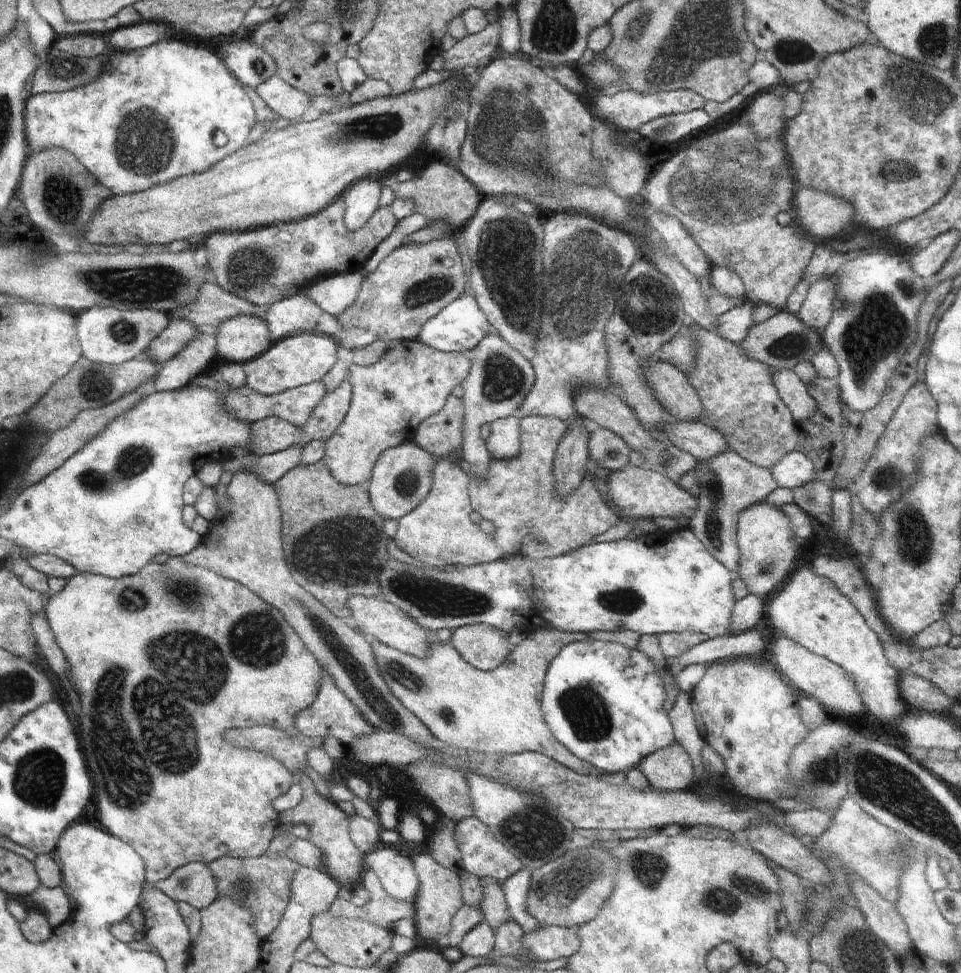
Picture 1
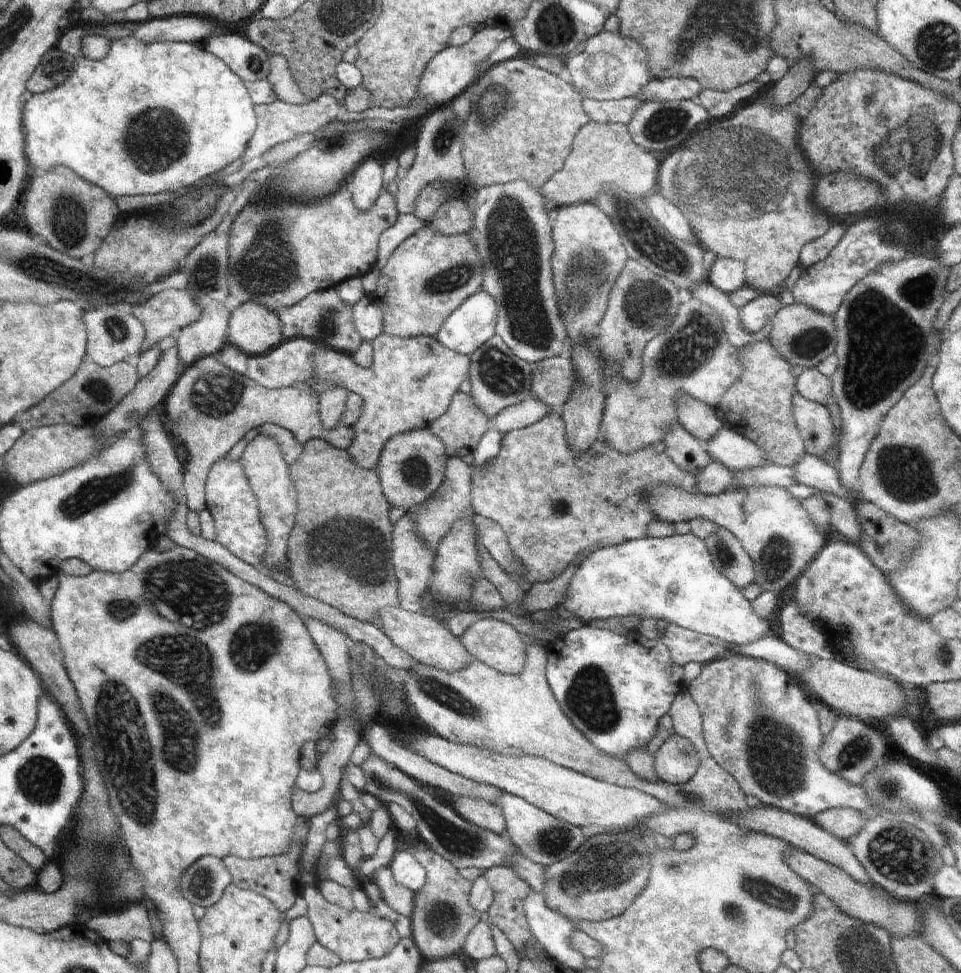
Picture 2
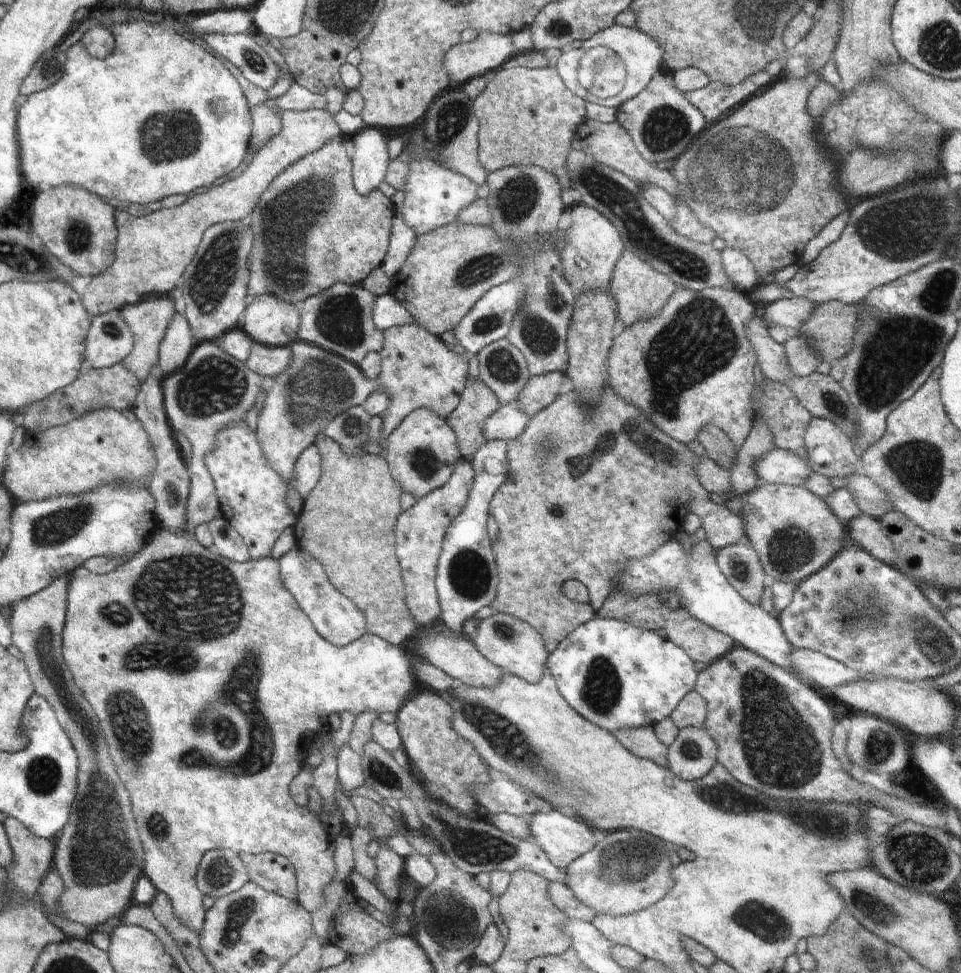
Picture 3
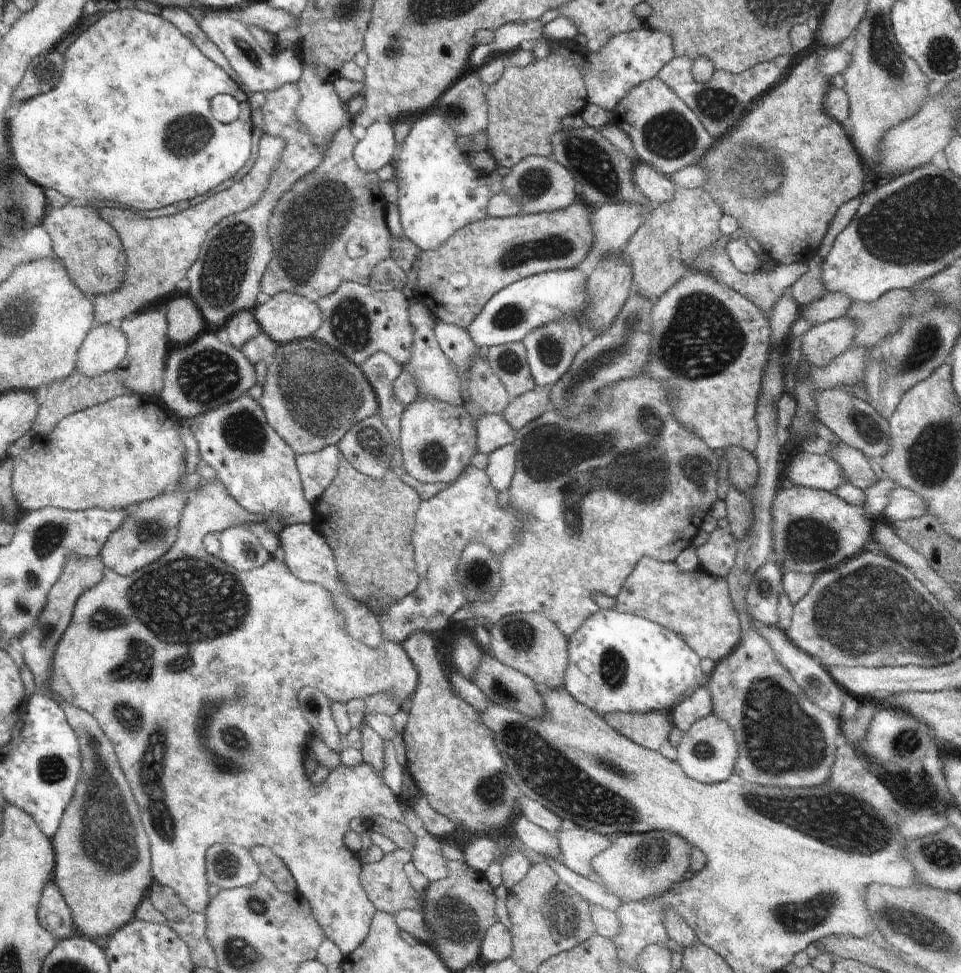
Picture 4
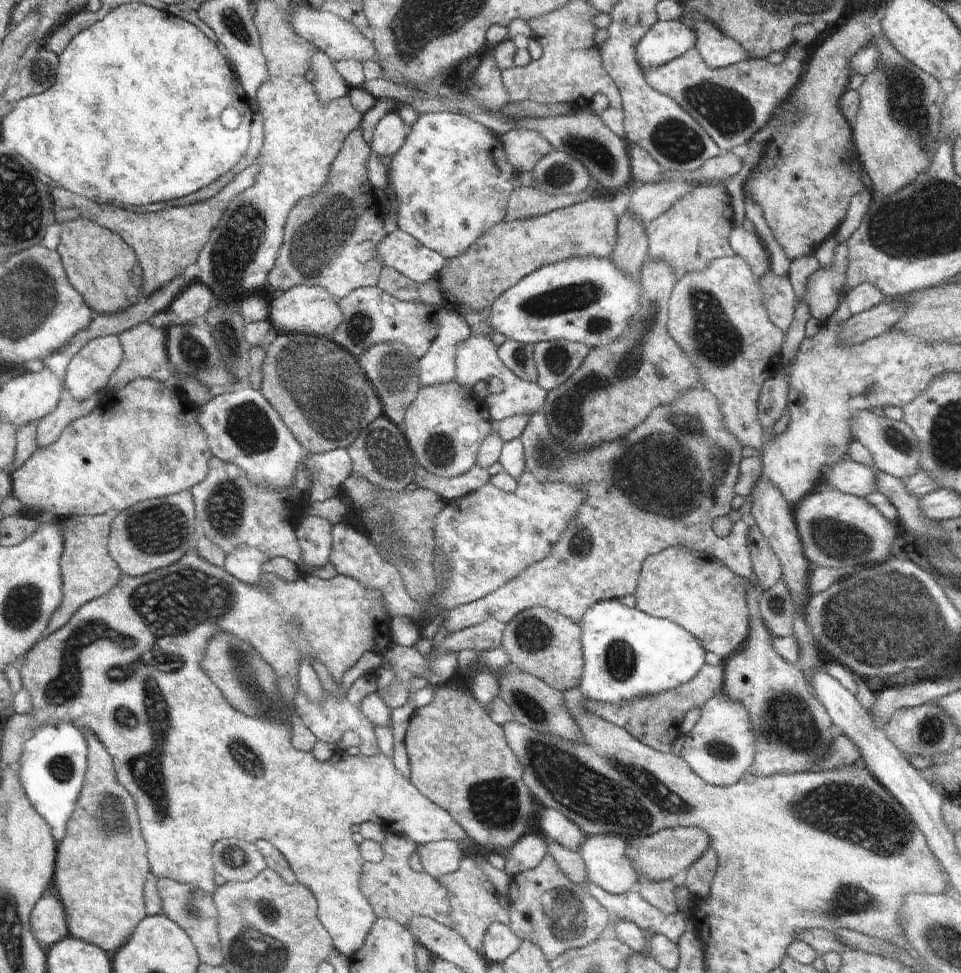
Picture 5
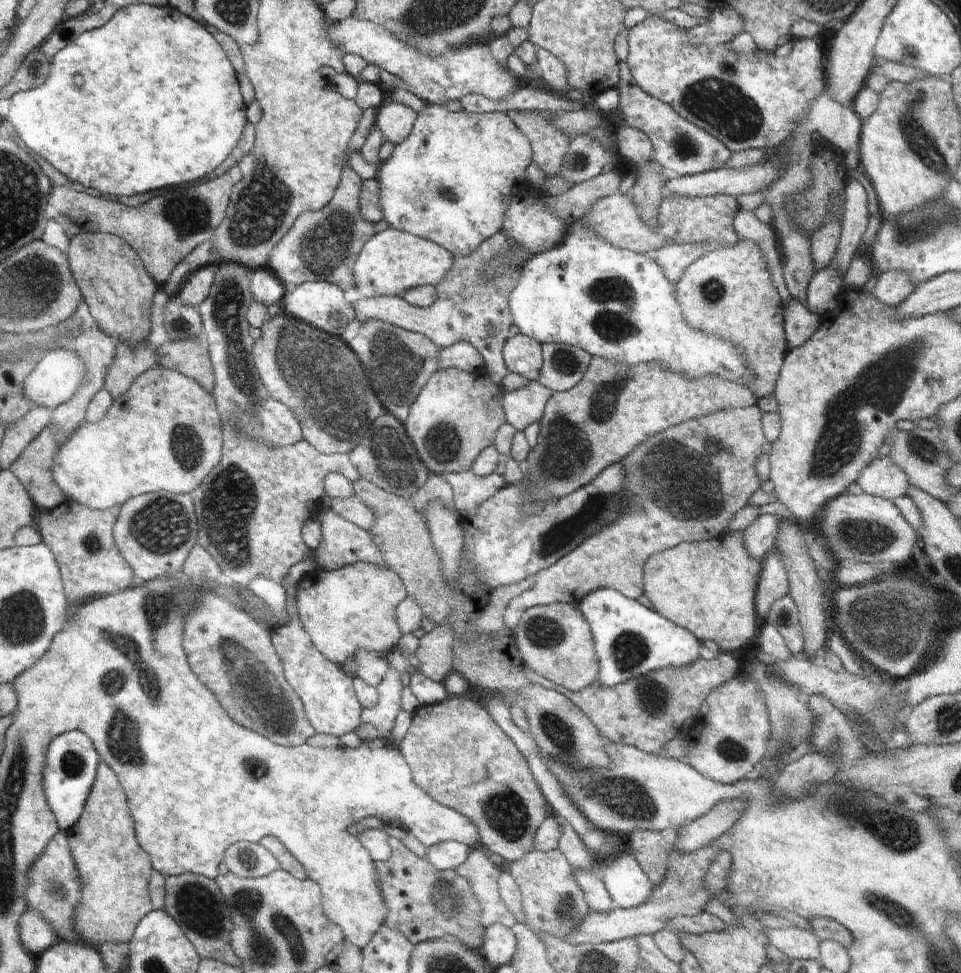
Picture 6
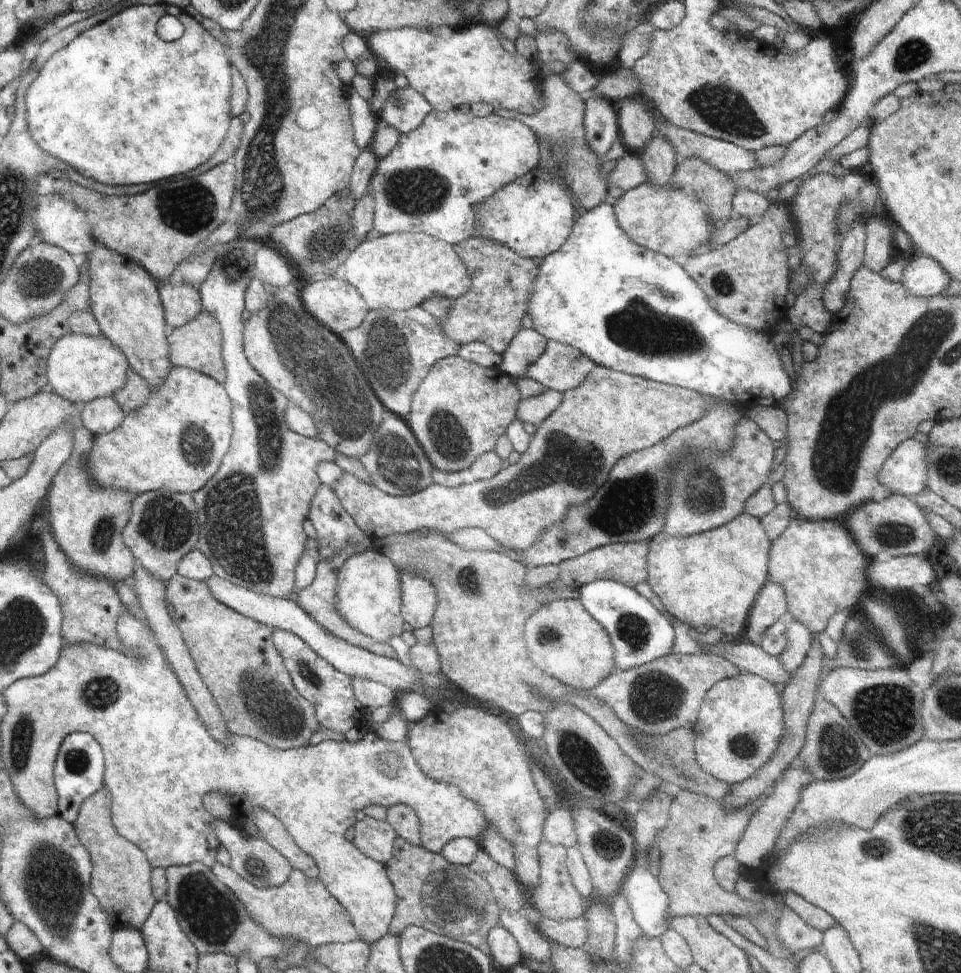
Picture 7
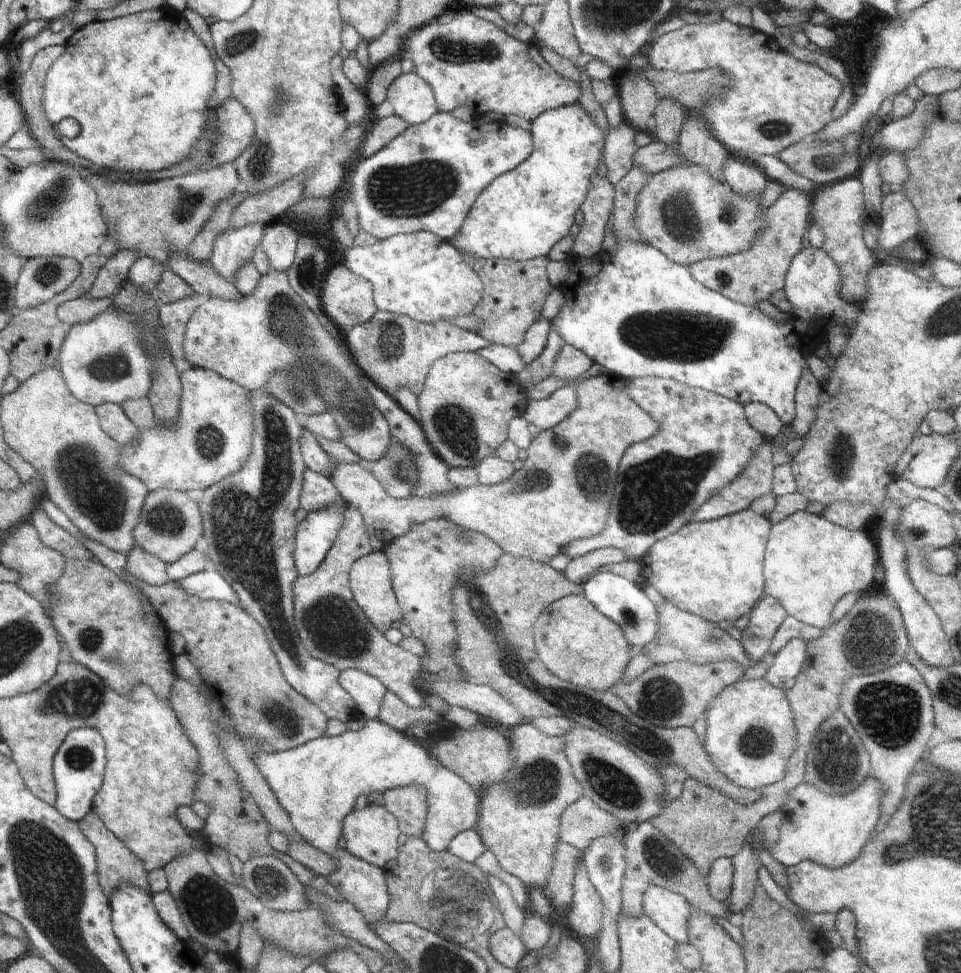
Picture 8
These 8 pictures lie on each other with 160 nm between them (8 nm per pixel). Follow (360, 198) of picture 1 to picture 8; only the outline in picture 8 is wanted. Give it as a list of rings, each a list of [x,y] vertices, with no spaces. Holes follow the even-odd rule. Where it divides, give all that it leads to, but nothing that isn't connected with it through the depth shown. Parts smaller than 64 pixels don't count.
[[[416,71],[397,76],[387,90],[387,100],[394,108],[394,115],[405,120],[409,126],[426,122],[439,112],[429,84]]]

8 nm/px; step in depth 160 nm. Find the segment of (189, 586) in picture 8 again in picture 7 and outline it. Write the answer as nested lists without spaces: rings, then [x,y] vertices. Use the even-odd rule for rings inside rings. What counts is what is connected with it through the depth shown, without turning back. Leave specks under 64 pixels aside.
[[[212,575],[208,580],[205,580],[206,586],[210,589],[212,596],[238,611],[240,614],[254,619],[260,624],[269,626],[272,630],[285,630],[299,636],[318,656],[327,660],[334,668],[349,676],[350,679],[368,679],[378,681],[379,683],[389,686],[395,693],[398,690],[409,690],[410,692],[421,692],[430,697],[446,697],[452,698],[452,691],[455,686],[442,674],[417,673],[414,669],[403,665],[398,658],[389,659],[378,656],[372,651],[355,647],[345,640],[335,637],[328,632],[319,622],[316,622],[309,614],[306,614],[298,606],[298,603],[290,599],[274,598],[265,594],[258,594],[253,590],[236,586],[232,582],[220,578],[218,575]]]

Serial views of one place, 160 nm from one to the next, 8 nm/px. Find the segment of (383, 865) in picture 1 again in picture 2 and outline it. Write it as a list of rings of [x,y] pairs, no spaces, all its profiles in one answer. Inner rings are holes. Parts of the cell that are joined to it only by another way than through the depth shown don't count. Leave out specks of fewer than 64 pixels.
[[[398,848],[388,868],[398,884],[408,887],[412,892],[419,891],[426,882],[424,867],[406,850]]]

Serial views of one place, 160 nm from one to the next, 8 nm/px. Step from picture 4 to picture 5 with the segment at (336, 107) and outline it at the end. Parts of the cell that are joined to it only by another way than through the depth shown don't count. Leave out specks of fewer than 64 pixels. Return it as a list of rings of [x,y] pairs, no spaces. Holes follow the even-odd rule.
[[[320,50],[311,56],[311,70],[316,74],[316,79],[311,83],[318,98],[324,102],[346,97],[351,89],[334,68],[333,61]]]

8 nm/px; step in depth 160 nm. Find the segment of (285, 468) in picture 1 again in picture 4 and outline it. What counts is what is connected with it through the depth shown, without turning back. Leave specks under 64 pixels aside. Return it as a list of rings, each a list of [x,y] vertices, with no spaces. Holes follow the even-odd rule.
[[[204,330],[189,343],[173,346],[166,356],[164,386],[158,395],[162,405],[176,413],[180,418],[202,414],[212,407],[233,401],[247,392],[257,383],[254,365],[242,354],[242,351],[232,345],[220,341],[212,330]],[[220,482],[209,483],[203,487],[200,485],[198,488],[195,488],[194,494],[188,499],[188,504],[181,514],[179,525],[177,526],[177,539],[159,559],[127,577],[123,577],[113,570],[106,569],[104,578],[96,586],[82,594],[76,601],[72,620],[51,656],[51,677],[47,680],[47,686],[50,691],[63,697],[72,706],[91,714],[100,725],[100,728],[104,730],[104,734],[110,739],[114,750],[116,750],[116,756],[120,760],[120,768],[124,770],[124,774],[126,774],[126,778],[130,782],[130,788],[134,792],[134,798],[136,798],[136,802],[140,806],[140,818],[142,818],[142,824],[144,824],[146,834],[150,838],[153,878],[160,884],[171,888],[184,906],[187,906],[192,912],[204,913],[210,902],[211,898],[208,895],[208,886],[210,884],[207,880],[205,869],[205,854],[209,846],[216,844],[216,842],[232,842],[232,844],[238,844],[238,846],[245,849],[251,849],[253,846],[262,844],[284,860],[284,864],[288,866],[288,870],[294,876],[297,892],[309,902],[313,917],[322,927],[322,930],[324,930],[324,934],[340,948],[342,954],[350,954],[368,936],[372,917],[377,911],[359,881],[361,868],[363,867],[362,862],[360,862],[357,854],[350,851],[344,843],[344,834],[350,830],[349,824],[354,820],[354,817],[372,819],[375,816],[383,816],[391,821],[404,823],[405,813],[410,808],[420,819],[424,828],[432,836],[442,841],[445,839],[449,840],[448,836],[451,836],[451,840],[457,826],[449,818],[446,818],[443,814],[436,812],[432,806],[429,806],[424,796],[404,798],[394,795],[390,787],[384,782],[384,779],[378,773],[375,773],[374,767],[364,760],[355,767],[347,767],[341,764],[337,768],[330,770],[331,774],[324,783],[315,785],[309,780],[306,774],[305,762],[306,744],[311,740],[311,726],[301,713],[297,697],[298,691],[304,687],[318,689],[328,697],[331,704],[334,701],[346,704],[352,699],[365,699],[367,696],[382,691],[392,691],[393,699],[401,706],[402,701],[406,697],[410,697],[416,690],[417,670],[402,644],[383,641],[377,649],[372,650],[363,642],[353,639],[345,631],[345,618],[333,605],[333,596],[330,594],[330,591],[326,590],[320,583],[302,582],[287,569],[284,563],[274,558],[274,556],[271,556],[270,560],[260,568],[252,569],[251,571],[239,571],[233,566],[226,564],[222,559],[212,556],[204,548],[203,538],[206,534],[217,534],[217,532],[225,531],[227,528],[248,521],[265,523],[276,534],[287,527],[284,518],[281,518],[277,512],[266,512],[266,514],[246,512],[244,508],[235,502],[229,495],[227,488]],[[142,670],[144,670],[144,678],[150,678],[150,670],[152,670],[152,674],[156,678],[150,678],[150,682],[142,682]],[[116,704],[120,708],[132,708],[132,710],[138,710],[138,712],[122,712],[122,710],[116,708]],[[112,714],[118,718],[120,726],[112,726],[114,724],[112,722]]]

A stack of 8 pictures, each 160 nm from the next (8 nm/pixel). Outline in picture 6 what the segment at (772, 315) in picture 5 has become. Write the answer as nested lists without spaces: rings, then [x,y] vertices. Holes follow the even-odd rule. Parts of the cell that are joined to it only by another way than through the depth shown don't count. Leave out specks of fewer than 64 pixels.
[[[796,299],[783,306],[785,339],[793,349],[804,346],[820,328],[819,312],[809,310]]]

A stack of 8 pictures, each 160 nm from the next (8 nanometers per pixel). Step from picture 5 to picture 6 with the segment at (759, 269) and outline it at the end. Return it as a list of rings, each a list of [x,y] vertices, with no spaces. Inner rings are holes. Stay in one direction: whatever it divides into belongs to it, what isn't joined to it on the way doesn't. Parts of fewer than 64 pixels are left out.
[[[740,208],[733,216],[733,227],[740,239],[754,241],[755,245],[764,251],[764,258],[767,260],[770,274],[778,289],[781,301],[787,305],[793,296],[789,293],[783,277],[781,251],[774,228],[760,221],[753,210],[742,210]]]

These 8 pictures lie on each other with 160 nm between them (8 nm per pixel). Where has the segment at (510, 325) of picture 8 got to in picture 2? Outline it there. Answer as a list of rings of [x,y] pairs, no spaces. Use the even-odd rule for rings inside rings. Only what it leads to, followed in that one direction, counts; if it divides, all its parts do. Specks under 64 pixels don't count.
[[[334,287],[310,293],[299,303],[283,308],[276,314],[280,317],[283,326],[284,340],[310,339],[321,346],[348,355],[353,355],[358,350],[361,342],[364,341],[353,323],[353,306],[347,305],[340,298]]]

